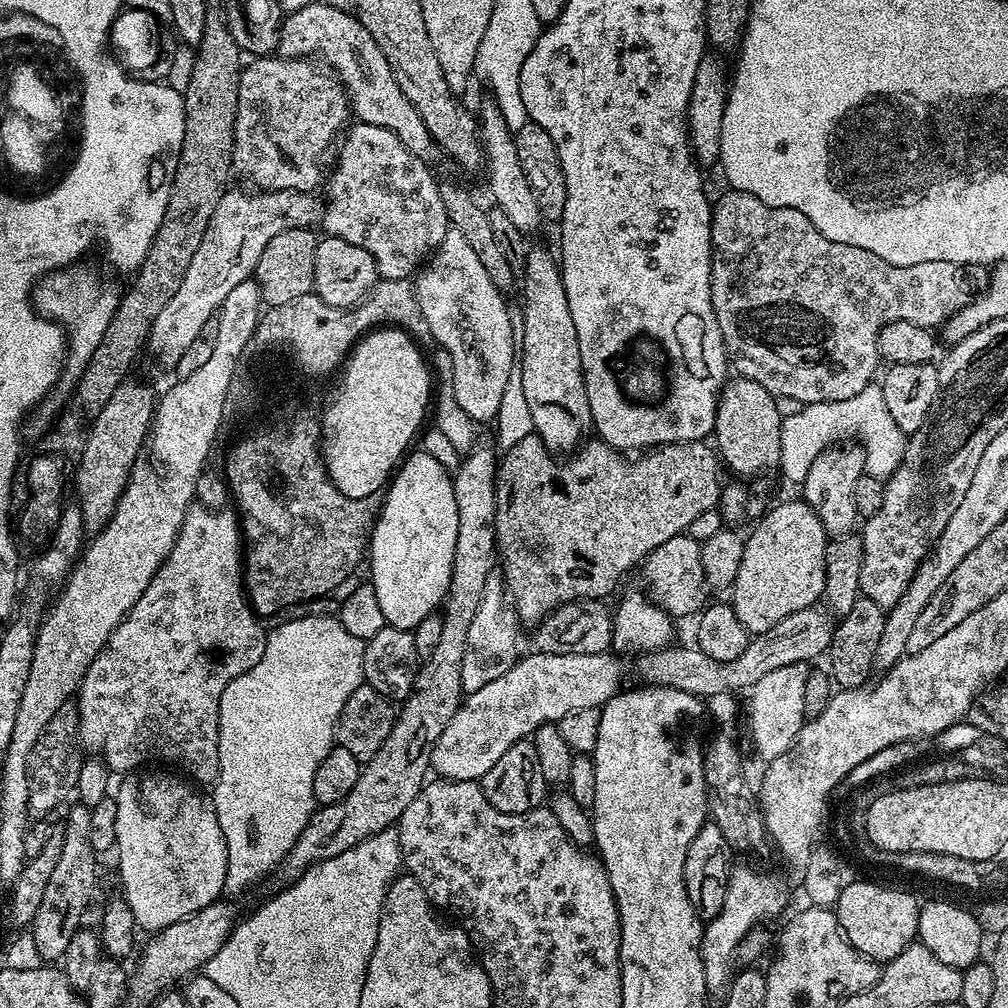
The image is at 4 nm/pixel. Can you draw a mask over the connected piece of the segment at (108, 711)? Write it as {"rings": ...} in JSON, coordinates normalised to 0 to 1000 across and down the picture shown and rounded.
{"rings":[[[201,502],[188,503],[169,550],[163,555],[161,562],[153,569],[153,573],[145,581],[141,591],[137,593],[137,597],[133,597],[133,601],[128,605],[123,616],[113,625],[113,629],[109,629],[103,644],[95,650],[93,657],[89,657],[89,661],[81,673],[77,689],[73,694],[75,703],[79,705],[77,734],[82,741],[84,738],[91,745],[88,747],[97,748],[98,753],[102,754],[112,767],[126,768],[132,764],[142,763],[146,759],[143,758],[146,754],[156,754],[159,757],[156,759],[159,760],[176,758],[180,762],[176,763],[184,771],[193,775],[195,779],[213,779],[217,770],[217,696],[220,694],[221,686],[224,685],[228,677],[231,677],[237,670],[244,669],[249,662],[256,659],[260,653],[264,632],[264,628],[258,620],[254,608],[251,607],[244,590],[240,570],[240,524],[235,513],[231,509],[230,512],[226,506],[211,506]]]}

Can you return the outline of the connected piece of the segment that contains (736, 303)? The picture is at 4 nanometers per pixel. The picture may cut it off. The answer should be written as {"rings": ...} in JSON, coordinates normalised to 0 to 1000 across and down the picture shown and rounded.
{"rings":[[[718,188],[714,194],[714,199],[706,202],[706,279],[704,280],[704,292],[706,293],[706,303],[708,304],[708,312],[712,315],[712,327],[716,327],[716,335],[718,336],[718,346],[722,348],[723,354],[727,358],[730,357],[735,361],[737,372],[743,377],[752,379],[752,383],[760,383],[760,387],[768,394],[785,394],[792,395],[798,402],[811,401],[812,399],[831,399],[839,395],[847,395],[847,391],[851,391],[860,383],[866,380],[865,372],[869,369],[869,364],[875,361],[873,352],[873,329],[883,319],[907,319],[916,325],[932,326],[942,316],[950,308],[954,308],[958,303],[964,301],[973,290],[980,284],[982,270],[975,262],[951,262],[950,260],[911,260],[907,264],[887,264],[883,260],[879,260],[879,256],[871,256],[871,252],[863,252],[863,248],[855,248],[855,244],[839,244],[839,240],[823,240],[823,236],[819,236],[819,232],[815,232],[812,228],[812,224],[808,224],[808,220],[804,220],[804,216],[800,216],[800,212],[796,212],[796,208],[788,208],[787,206],[765,206],[760,204],[760,200],[756,200],[752,196],[748,196],[748,192],[743,190],[731,190],[729,188]]]}

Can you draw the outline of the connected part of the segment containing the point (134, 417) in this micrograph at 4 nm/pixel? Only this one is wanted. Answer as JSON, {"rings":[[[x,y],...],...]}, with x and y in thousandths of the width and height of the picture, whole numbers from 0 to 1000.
{"rings":[[[124,379],[117,383],[109,399],[101,403],[101,411],[93,415],[85,435],[85,446],[81,446],[81,454],[73,465],[75,488],[79,491],[77,503],[84,525],[91,530],[98,528],[113,510],[127,475],[131,473],[135,457],[140,455],[141,445],[155,412],[156,390],[151,390],[143,381],[131,380]]]}

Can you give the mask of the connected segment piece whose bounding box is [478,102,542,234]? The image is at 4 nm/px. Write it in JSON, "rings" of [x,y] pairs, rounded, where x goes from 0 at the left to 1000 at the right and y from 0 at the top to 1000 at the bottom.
{"rings":[[[484,101],[477,111],[474,111],[474,130],[480,146],[482,172],[484,171],[484,187],[488,189],[491,205],[501,209],[509,218],[510,224],[521,232],[532,230],[538,223],[538,215],[534,208],[534,200],[526,188],[526,181],[522,181],[522,172],[514,161],[514,149],[509,128],[502,125],[502,117],[492,107],[491,102]]]}

